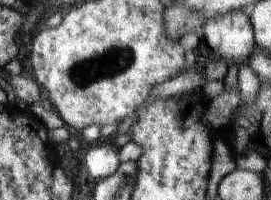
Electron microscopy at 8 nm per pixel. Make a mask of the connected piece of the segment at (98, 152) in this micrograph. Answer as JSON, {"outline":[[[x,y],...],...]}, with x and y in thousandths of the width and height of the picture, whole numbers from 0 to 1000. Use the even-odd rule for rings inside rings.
{"outline":[[[369,700],[339,715],[310,785],[310,825],[351,915],[421,875],[446,810],[439,745],[421,720],[365,710]]]}

